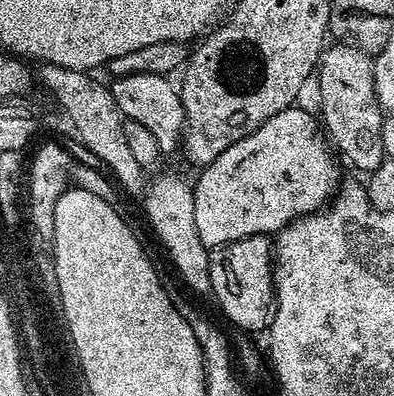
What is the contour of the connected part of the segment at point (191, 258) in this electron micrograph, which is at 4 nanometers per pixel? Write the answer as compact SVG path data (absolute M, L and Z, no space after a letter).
M162 174L159 178L154 178L151 180L149 179L148 185L145 187L144 195L146 194L146 199L143 200L142 206L146 209L146 218L150 221L150 226L154 229L154 234L156 237L162 241L162 246L166 249L166 254L170 257L170 262L172 265L178 269L178 274L180 277L183 278L184 281L187 282L188 285L191 286L192 289L195 290L196 293L202 294L207 293L210 290L210 260L212 257L211 251L205 246L204 244L200 244L200 236L196 232L196 214L194 212L194 191L192 189L191 183L189 181L185 182L182 178L177 178L174 174Z

